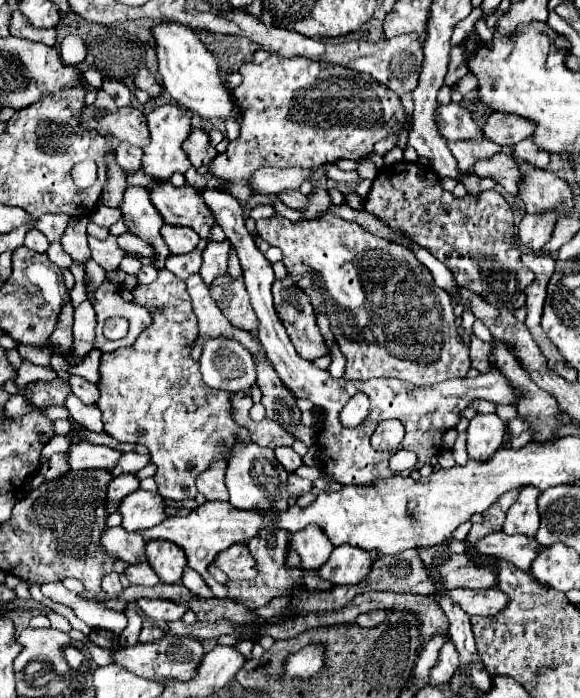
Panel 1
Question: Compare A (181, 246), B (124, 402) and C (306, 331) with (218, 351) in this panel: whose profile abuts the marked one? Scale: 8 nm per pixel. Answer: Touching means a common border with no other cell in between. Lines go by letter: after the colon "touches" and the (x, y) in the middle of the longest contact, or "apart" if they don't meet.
A: apart
B: touches (207, 384)
C: apart

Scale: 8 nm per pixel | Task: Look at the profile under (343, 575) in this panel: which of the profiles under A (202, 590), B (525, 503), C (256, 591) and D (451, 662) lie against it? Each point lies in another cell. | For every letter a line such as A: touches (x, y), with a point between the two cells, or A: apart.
A: apart
B: apart
C: touches (322, 579)
D: apart

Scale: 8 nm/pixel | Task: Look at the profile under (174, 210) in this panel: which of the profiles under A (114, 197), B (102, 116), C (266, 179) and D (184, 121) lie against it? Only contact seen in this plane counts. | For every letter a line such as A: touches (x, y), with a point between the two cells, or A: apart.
A: apart
B: apart
C: apart
D: touches (159, 184)

